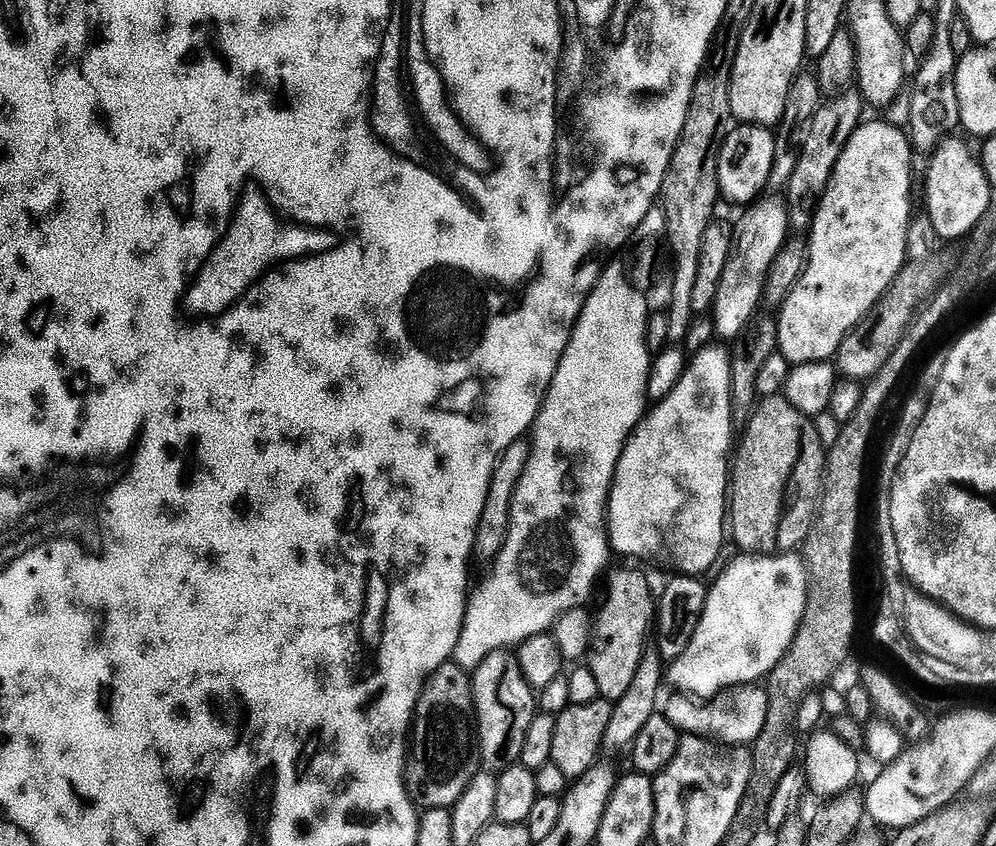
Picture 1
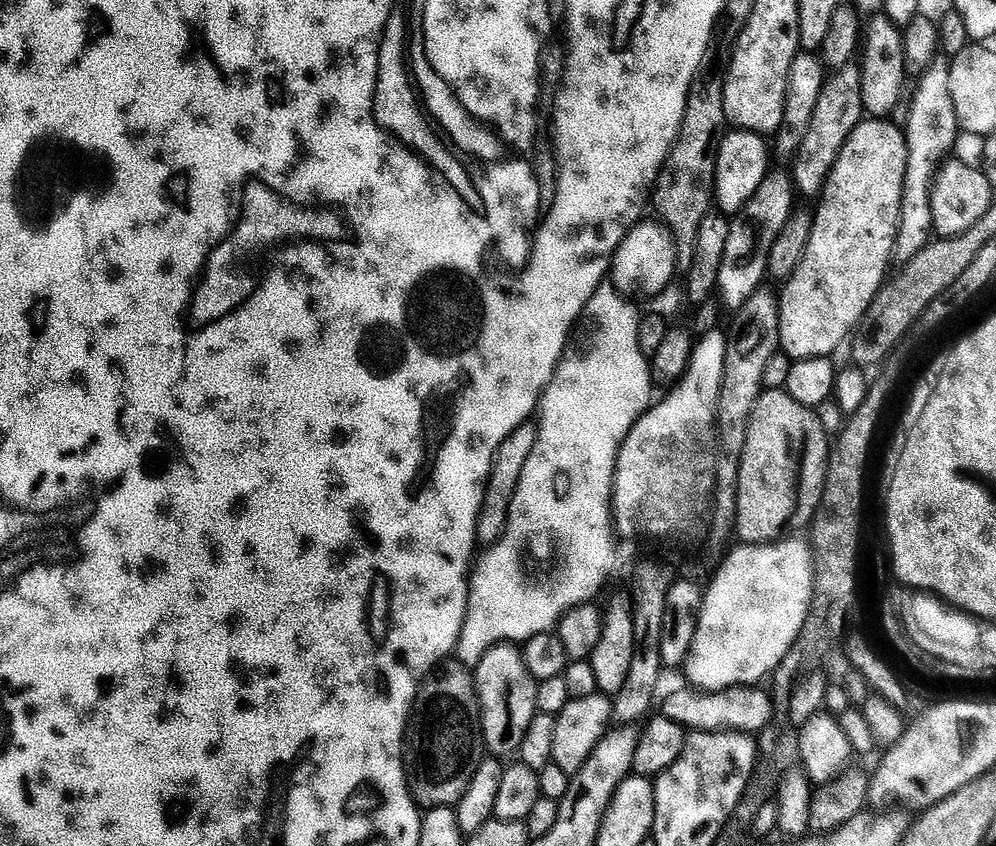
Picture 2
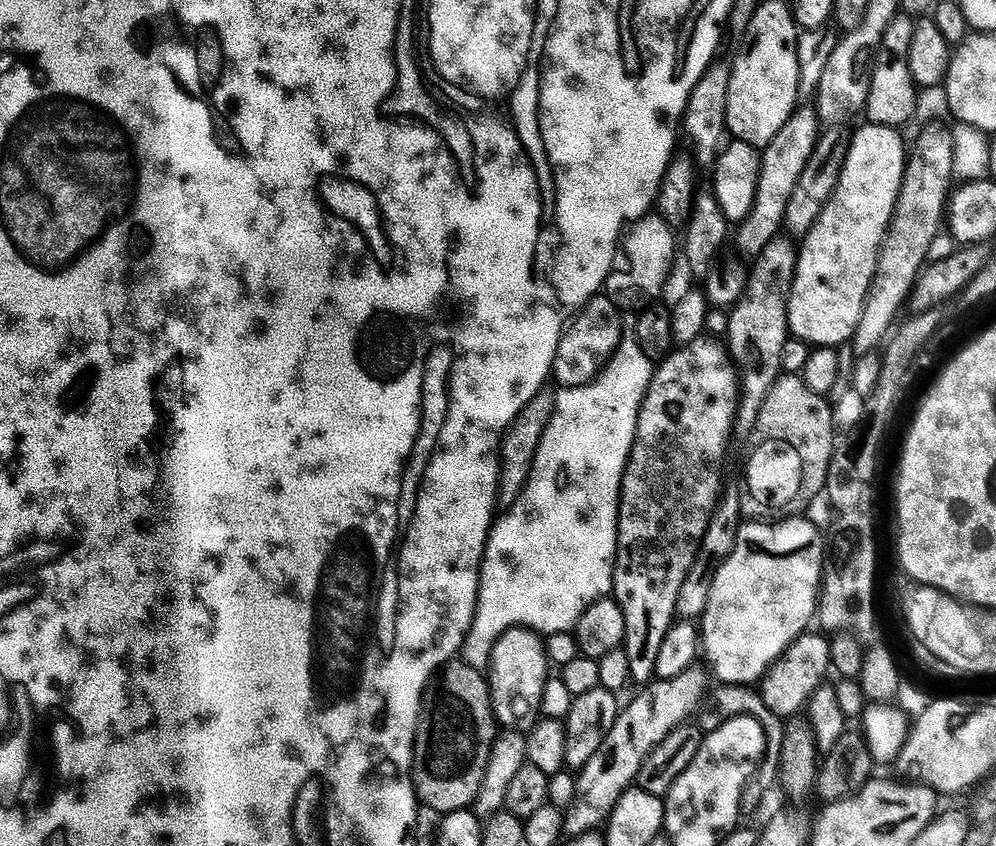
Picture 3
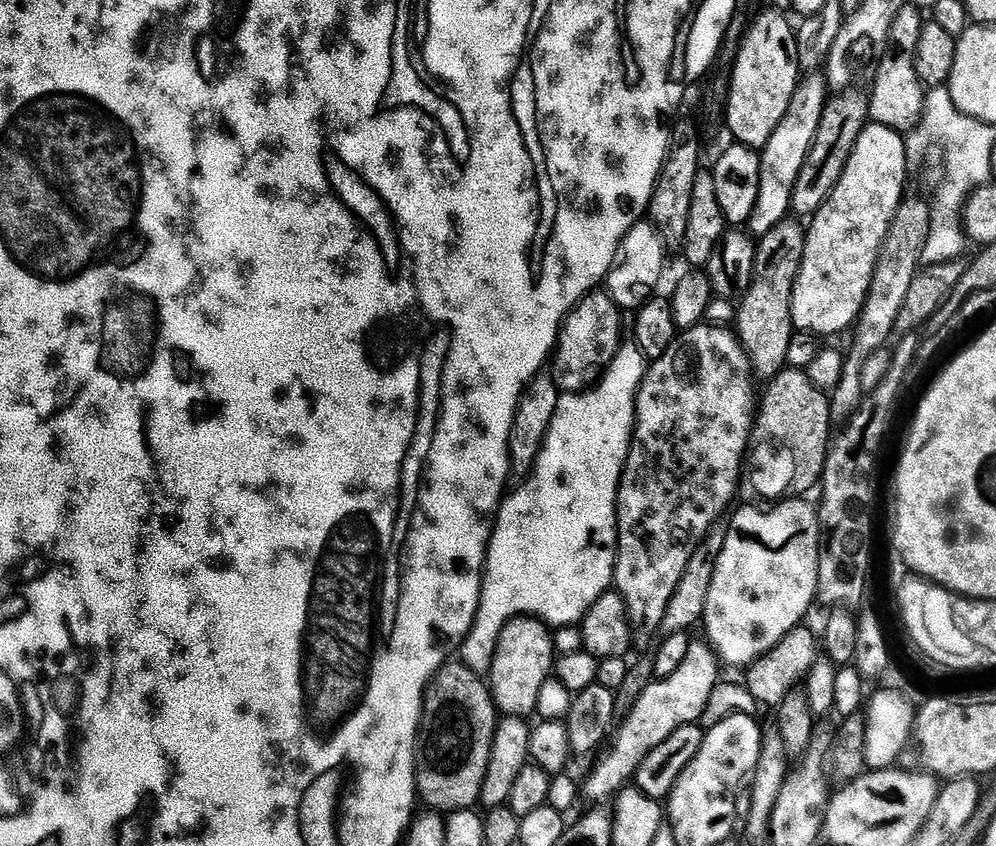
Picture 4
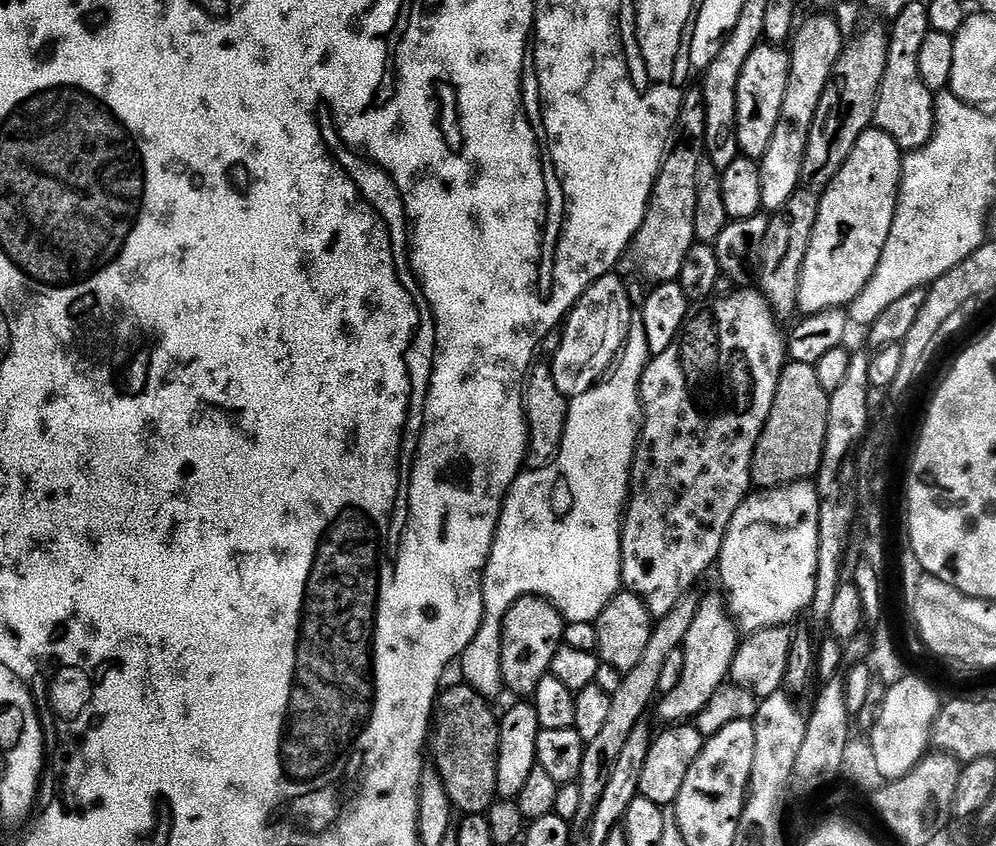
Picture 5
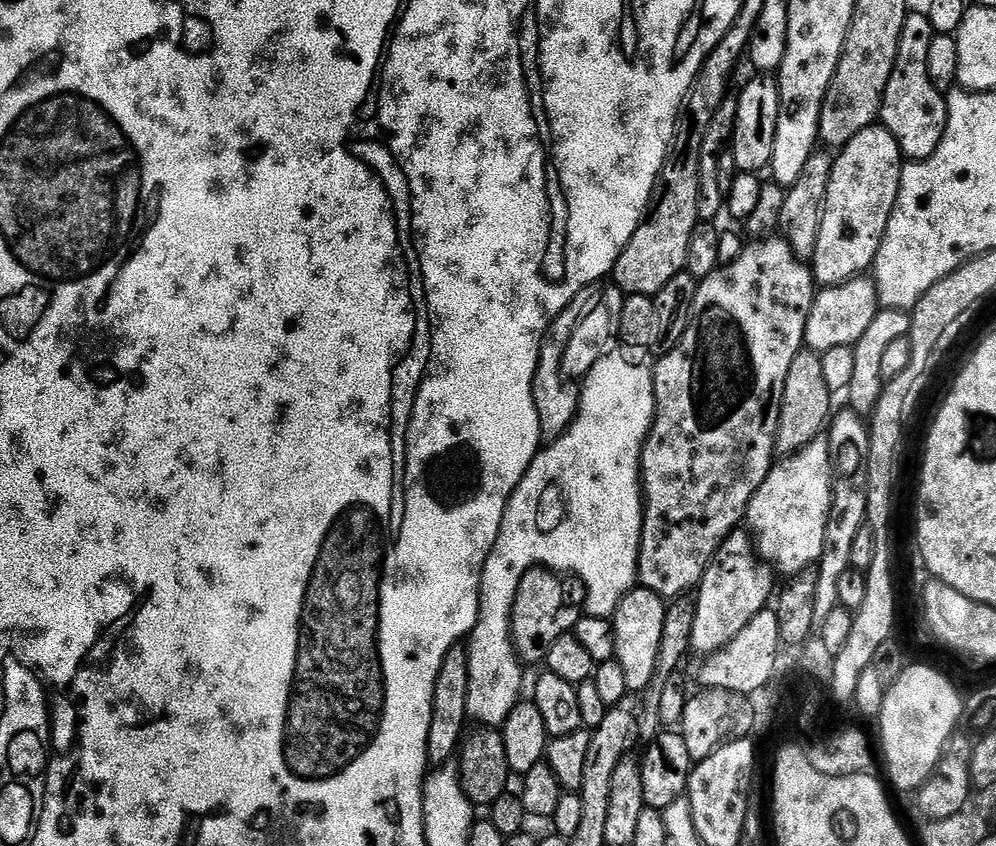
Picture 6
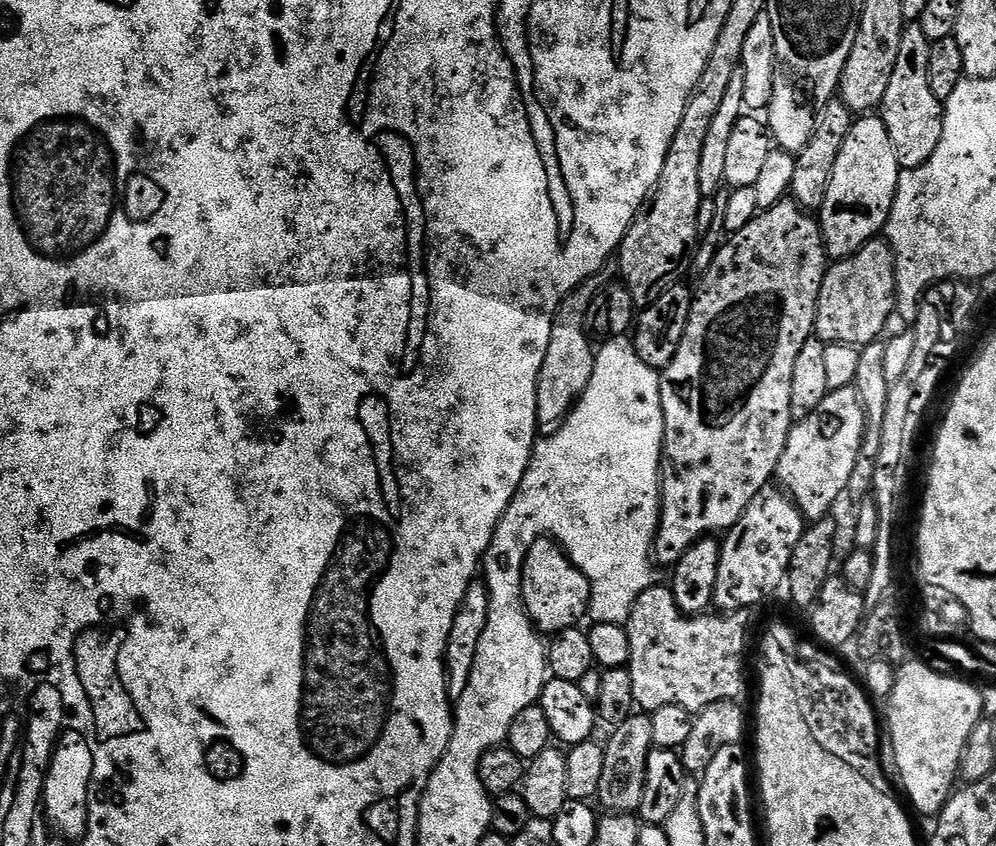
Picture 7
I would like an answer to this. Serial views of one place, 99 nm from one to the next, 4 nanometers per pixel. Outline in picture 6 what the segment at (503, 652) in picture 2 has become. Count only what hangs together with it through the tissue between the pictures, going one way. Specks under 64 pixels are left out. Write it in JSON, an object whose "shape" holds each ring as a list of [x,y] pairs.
{"shape":[[[537,566],[531,568],[518,586],[516,601],[512,607],[512,643],[515,644],[521,661],[543,661],[550,646],[558,638],[569,635],[582,617],[580,611],[568,601],[568,592],[553,569]]]}

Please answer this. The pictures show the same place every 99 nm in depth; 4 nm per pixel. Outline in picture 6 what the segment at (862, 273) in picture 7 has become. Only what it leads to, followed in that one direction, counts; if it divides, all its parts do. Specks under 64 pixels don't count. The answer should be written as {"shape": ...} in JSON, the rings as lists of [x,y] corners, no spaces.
{"shape":[[[861,274],[844,284],[821,287],[816,293],[816,301],[812,303],[806,322],[805,345],[811,351],[821,354],[838,346],[854,346],[858,338],[866,334],[866,329],[870,327],[870,322],[874,322],[880,309],[876,281],[867,275]]]}

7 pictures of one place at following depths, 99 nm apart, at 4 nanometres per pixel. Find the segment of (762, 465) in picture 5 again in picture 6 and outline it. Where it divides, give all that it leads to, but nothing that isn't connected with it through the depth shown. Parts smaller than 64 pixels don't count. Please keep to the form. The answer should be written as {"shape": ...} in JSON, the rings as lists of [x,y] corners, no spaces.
{"shape":[[[801,350],[790,365],[790,374],[786,374],[786,390],[782,394],[780,422],[776,435],[776,450],[781,457],[795,456],[808,444],[821,439],[823,430],[833,415],[832,400],[834,394],[826,386],[825,372],[820,361],[821,353]]]}

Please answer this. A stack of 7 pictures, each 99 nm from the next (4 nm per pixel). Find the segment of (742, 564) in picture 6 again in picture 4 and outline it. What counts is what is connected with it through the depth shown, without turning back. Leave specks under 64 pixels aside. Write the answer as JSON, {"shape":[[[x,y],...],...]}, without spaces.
{"shape":[[[693,639],[686,650],[686,658],[682,658],[682,666],[678,666],[670,678],[649,683],[640,695],[640,703],[627,715],[629,717],[620,732],[620,740],[611,741],[612,753],[605,760],[598,761],[596,769],[589,774],[588,785],[582,788],[583,795],[585,792],[596,799],[593,801],[606,802],[604,800],[611,795],[612,798],[629,781],[630,773],[635,774],[656,747],[666,742],[680,727],[696,724],[706,710],[706,702],[710,702],[710,694],[714,694],[717,684],[721,683],[720,668],[722,661],[715,648],[703,639]]]}

